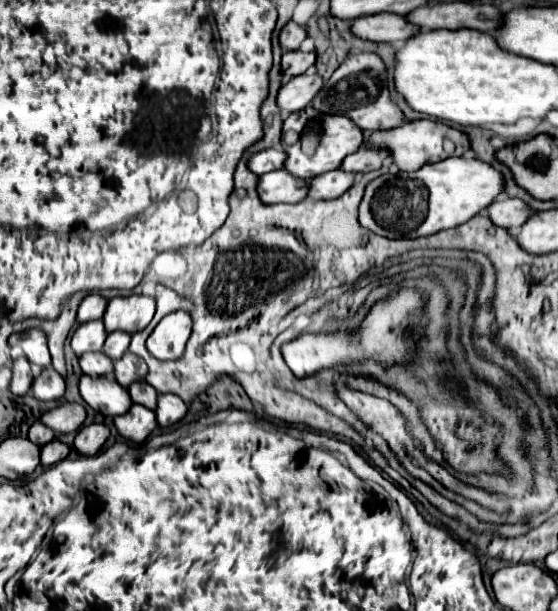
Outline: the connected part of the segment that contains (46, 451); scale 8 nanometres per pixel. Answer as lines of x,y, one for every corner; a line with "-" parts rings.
52,440
46,446
42,446
42,466
52,466
56,462
60,462
62,458
66,458
70,452
70,448
60,442
60,440

